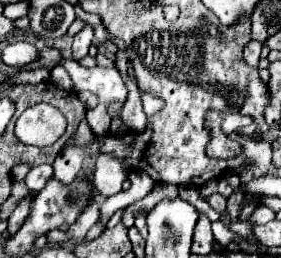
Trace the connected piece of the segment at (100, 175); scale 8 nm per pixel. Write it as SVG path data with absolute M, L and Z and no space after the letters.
M99 155L97 157L97 171L95 171L95 183L97 183L97 193L107 199L115 193L121 191L121 183L127 179L127 175L123 173L125 167L111 163L109 155Z

